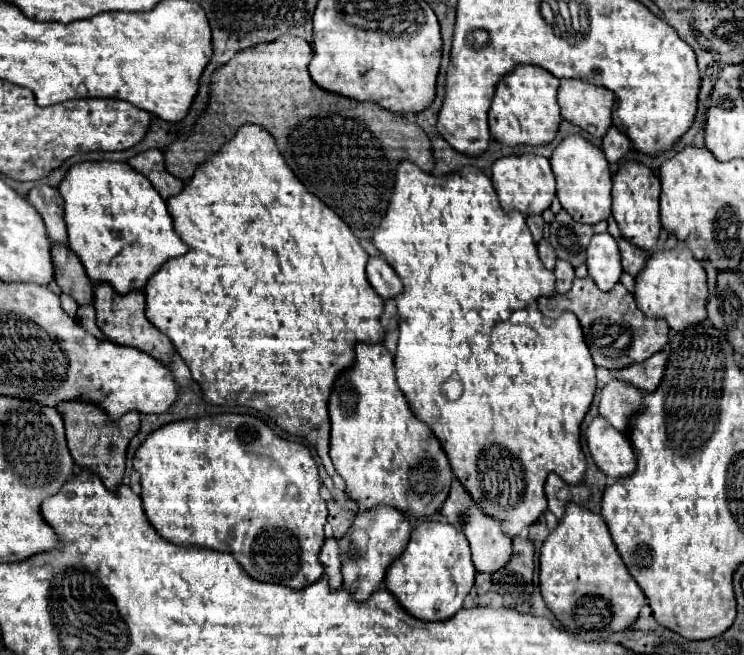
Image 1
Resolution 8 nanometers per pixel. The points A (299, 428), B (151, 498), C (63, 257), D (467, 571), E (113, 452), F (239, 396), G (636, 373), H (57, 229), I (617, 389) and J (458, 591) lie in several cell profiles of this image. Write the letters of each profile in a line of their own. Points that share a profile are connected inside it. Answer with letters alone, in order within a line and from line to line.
A F
B
C
D J
E
G
H
I

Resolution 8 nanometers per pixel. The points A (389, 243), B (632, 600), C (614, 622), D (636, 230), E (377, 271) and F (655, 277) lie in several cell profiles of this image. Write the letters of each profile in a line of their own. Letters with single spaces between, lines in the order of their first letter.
A
B C
D
E
F

